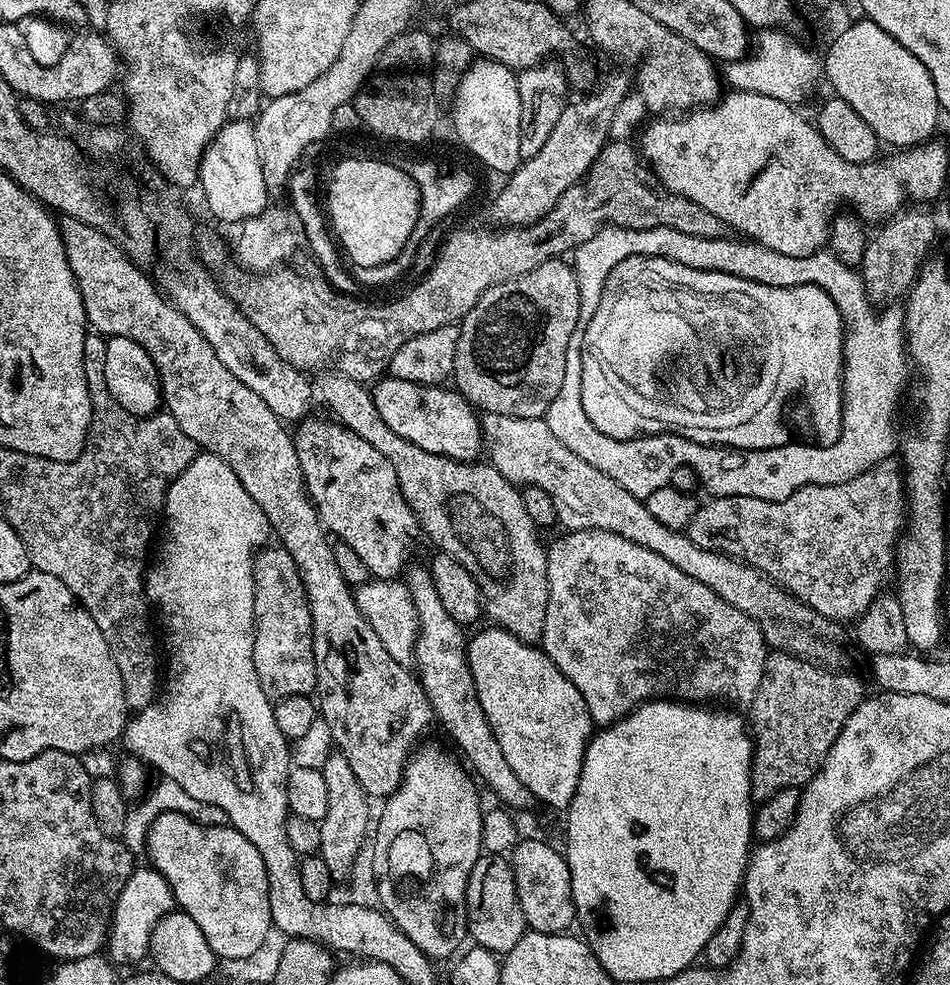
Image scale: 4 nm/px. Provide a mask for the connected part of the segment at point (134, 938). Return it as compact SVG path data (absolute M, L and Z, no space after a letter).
M151 866L133 867L126 886L122 886L116 903L112 905L112 922L108 925L106 941L106 952L111 963L121 966L120 964L132 964L135 960L142 959L143 956L145 959L149 955L150 934L154 926L168 912L173 911L173 908L172 891L166 878L162 878L158 869Z

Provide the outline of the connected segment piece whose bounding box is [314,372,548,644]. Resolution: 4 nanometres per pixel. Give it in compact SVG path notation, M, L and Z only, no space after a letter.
M325 372L315 377L314 396L333 412L329 413L339 423L358 434L358 438L370 442L370 446L374 446L374 450L380 451L389 460L390 466L394 466L398 486L410 510L414 510L423 535L425 532L437 544L439 551L453 556L470 572L480 587L483 611L492 619L489 621L495 627L514 634L519 640L536 644L548 617L548 554L545 545L540 545L541 533L536 523L530 514L526 514L521 489L508 481L491 463L451 460L442 454L430 454L422 450L422 446L414 446L414 442L406 442L406 438L394 434L394 430L382 422L382 414L378 414L374 406L371 391L359 380L346 378L341 372Z

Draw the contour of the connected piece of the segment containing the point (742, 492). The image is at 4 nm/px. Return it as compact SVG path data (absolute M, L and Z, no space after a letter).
M605 226L601 228L600 233L592 240L582 242L576 249L574 249L574 255L571 257L570 263L576 270L576 277L578 278L578 294L580 295L580 309L578 310L578 329L583 330L590 322L590 318L594 318L594 310L598 310L598 302L602 298L602 290L604 289L604 283L606 278L614 270L614 266L618 266L618 262L622 262L626 258L631 256L661 256L667 260L673 260L678 262L682 266L690 266L691 268L697 268L698 270L710 270L711 272L725 272L726 274L734 274L738 278L746 278L747 280L753 280L759 284L773 284L779 288L789 288L790 286L798 286L799 284L813 284L818 286L822 290L826 290L826 294L830 294L830 298L834 298L834 302L838 306L838 310L842 314L844 319L844 429L842 434L838 438L838 442L834 442L834 446L829 448L822 448L815 443L809 442L809 444L791 444L791 442L785 442L778 448L764 448L762 451L742 451L740 449L728 449L723 446L709 446L707 444L695 444L692 440L687 440L685 436L679 434L665 434L665 435L641 435L634 440L615 440L607 436L604 440L604 444L600 444L600 438L602 434L595 428L590 422L590 418L586 418L586 410L582 410L582 346L580 340L574 338L570 342L570 346L566 350L566 378L562 378L562 386L558 389L558 395L554 397L554 402L550 402L550 410L542 418L550 426L550 430L554 430L554 438L558 438L558 442L562 442L562 446L567 446L569 450L574 450L574 454L578 454L578 458L582 458L586 462L590 462L590 466L597 467L598 470L610 478L614 478L614 482L618 482L626 490L630 490L630 494L646 498L650 494L654 494L654 490L659 488L667 488L671 483L674 472L679 468L687 466L695 474L699 483L704 484L710 491L711 495L715 496L738 496L738 497L752 497L762 498L764 501L782 501L790 496L792 493L796 493L798 489L806 485L836 485L841 484L844 481L849 481L850 478L857 477L858 474L869 472L872 468L876 467L876 464L880 460L889 459L897 451L898 448L898 435L896 436L896 411L900 408L900 395L904 392L904 387L908 384L908 368L910 372L910 357L908 354L907 340L904 337L904 313L896 306L888 306L877 310L872 301L868 299L866 290L864 289L864 280L861 278L859 271L850 266L846 266L842 262L838 262L838 258L834 258L831 252L827 250L821 250L810 254L809 256L803 256L802 258L790 258L786 254L778 254L778 250L770 250L766 246L761 244L754 244L744 238L732 238L736 240L728 240L729 238L721 238L719 240L707 240L706 238L694 238L694 234L682 234L678 230L670 230L669 228L651 228L650 230L634 230L633 228L614 228L611 226Z

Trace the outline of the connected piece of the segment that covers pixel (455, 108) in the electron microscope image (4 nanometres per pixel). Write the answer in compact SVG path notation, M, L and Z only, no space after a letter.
M483 58L473 59L468 69L464 71L464 75L460 77L455 89L452 100L452 124L456 127L456 136L464 143L464 148L472 156L477 156L482 163L488 168L493 168L496 172L504 172L503 174L511 174L520 167L522 161L520 158L520 127L522 126L522 102L518 102L518 82L516 81L517 73L513 69L502 66L493 60L485 60Z

